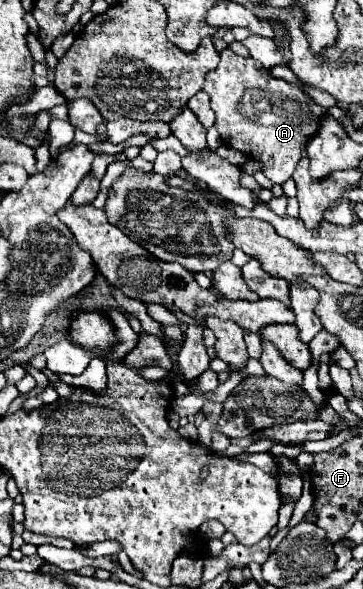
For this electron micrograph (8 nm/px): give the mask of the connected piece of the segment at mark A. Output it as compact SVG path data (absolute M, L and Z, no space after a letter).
M229 48L221 52L219 66L205 76L203 92L209 94L217 116L215 128L221 134L221 142L249 158L253 158L255 150L255 158L263 162L263 174L273 184L283 184L291 178L305 146L319 130L321 118L329 114L301 88L271 76L257 60L243 58Z

